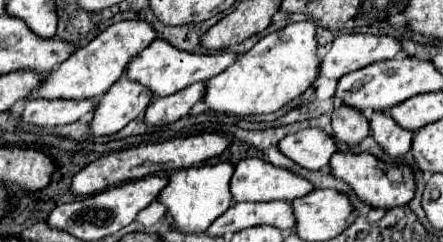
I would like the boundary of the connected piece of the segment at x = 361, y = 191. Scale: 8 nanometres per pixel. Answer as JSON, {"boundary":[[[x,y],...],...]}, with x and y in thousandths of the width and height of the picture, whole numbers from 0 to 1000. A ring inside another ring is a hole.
{"boundary":[[[754,632],[749,640],[749,665],[745,665],[745,690],[749,690],[749,723],[781,748],[799,798],[822,831],[822,839],[835,839],[840,855],[867,855],[867,864],[889,864],[889,855],[903,855],[903,847],[916,847],[935,822],[935,798],[939,798],[939,748],[935,748],[935,707],[926,682],[916,682],[916,715],[903,748],[880,748],[871,731],[871,674],[858,665],[853,649],[844,649],[840,632]]]}

